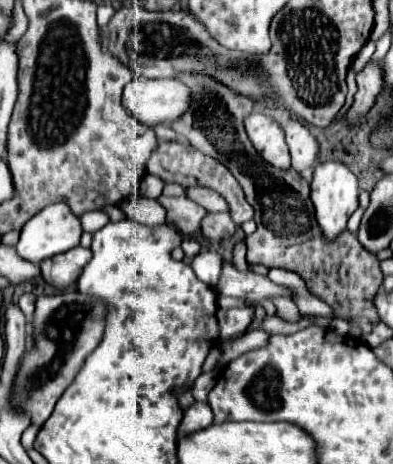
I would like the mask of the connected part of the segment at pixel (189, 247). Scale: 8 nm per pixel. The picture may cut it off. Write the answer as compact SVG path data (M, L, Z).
M184 236L184 240L182 240L181 248L183 249L186 256L194 257L200 252L201 244L194 236L190 238L186 238L186 236Z

